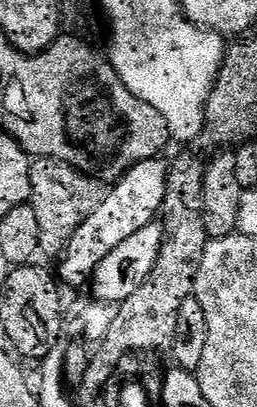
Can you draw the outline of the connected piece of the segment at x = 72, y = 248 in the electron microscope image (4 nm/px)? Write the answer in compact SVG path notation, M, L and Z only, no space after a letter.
M155 158L140 162L107 191L104 202L100 202L100 206L96 206L93 214L79 226L60 257L62 265L56 268L56 272L63 285L82 284L85 280L87 283L88 278L93 277L96 266L100 266L100 262L104 262L104 258L108 258L108 254L120 246L120 242L132 238L136 230L144 230L144 226L159 219L171 171L164 161Z

